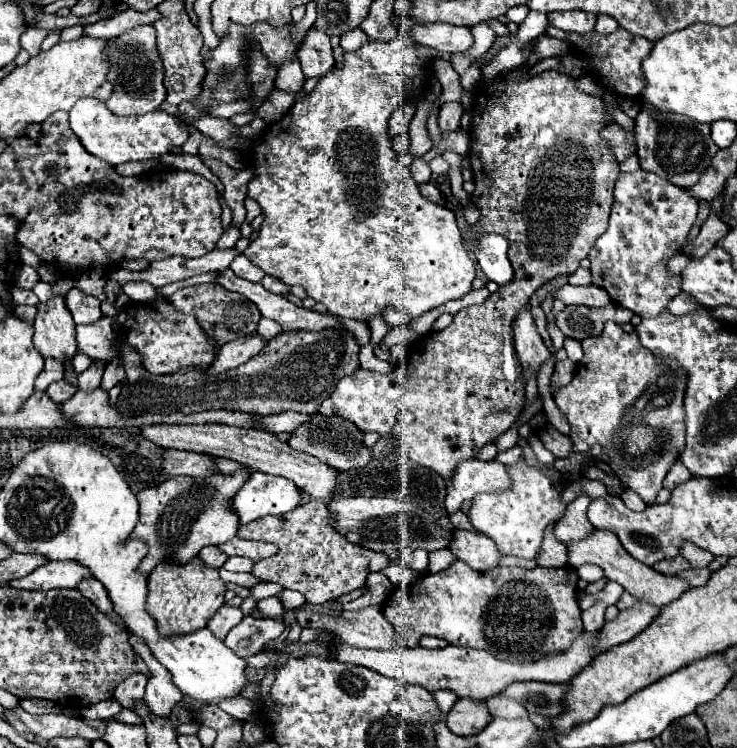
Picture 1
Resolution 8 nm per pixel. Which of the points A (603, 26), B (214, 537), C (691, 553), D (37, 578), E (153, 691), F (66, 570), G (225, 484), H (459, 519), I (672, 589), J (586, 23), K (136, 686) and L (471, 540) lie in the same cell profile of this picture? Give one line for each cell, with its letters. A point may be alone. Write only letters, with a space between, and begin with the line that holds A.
A
B G
C
D F
E
H
I
J
K
L

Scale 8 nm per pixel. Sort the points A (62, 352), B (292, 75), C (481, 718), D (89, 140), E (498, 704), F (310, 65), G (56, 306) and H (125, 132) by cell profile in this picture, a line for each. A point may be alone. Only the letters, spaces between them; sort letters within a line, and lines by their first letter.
A G
B
C
D H
E
F

